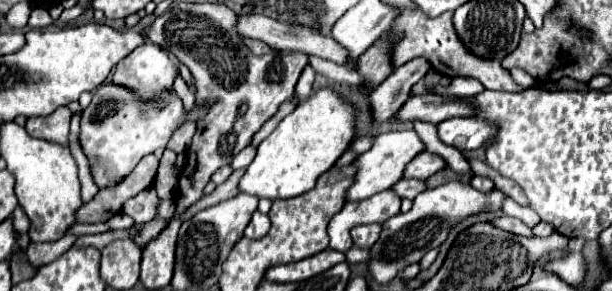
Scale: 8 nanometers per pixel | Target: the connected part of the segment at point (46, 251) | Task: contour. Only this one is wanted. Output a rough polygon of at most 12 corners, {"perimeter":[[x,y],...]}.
{"perimeter":[[75,235],[29,243],[29,259],[43,267],[73,245]]}

